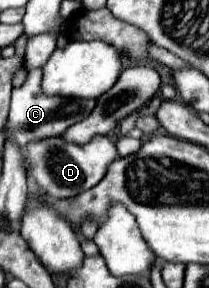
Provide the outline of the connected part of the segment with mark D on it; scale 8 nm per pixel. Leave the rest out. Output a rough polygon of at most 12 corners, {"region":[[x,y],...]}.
{"region":[[61,136],[25,148],[33,182],[53,200],[93,188],[117,158],[109,136]]}

